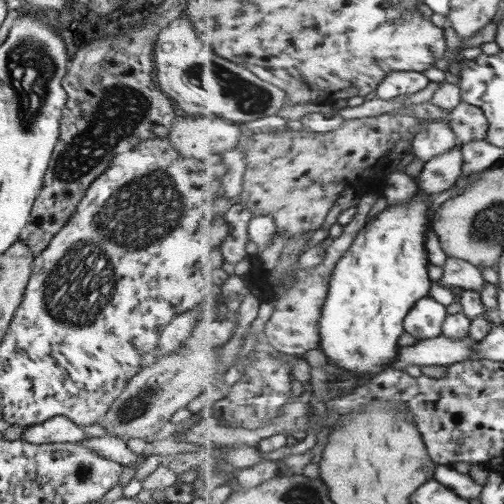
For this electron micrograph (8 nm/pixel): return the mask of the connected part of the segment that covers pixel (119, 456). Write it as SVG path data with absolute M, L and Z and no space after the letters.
M103 435L99 437L87 437L80 441L80 444L86 446L89 450L92 450L95 454L106 458L107 460L112 460L121 466L131 466L134 464L136 467L141 466L144 461L144 457L138 457L135 453L129 451L125 447L125 440L120 437L112 437L111 435Z

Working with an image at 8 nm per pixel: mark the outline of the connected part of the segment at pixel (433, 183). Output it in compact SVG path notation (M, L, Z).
M459 143L457 148L453 148L453 152L449 150L447 154L441 154L435 160L424 164L419 175L422 191L434 196L457 184L464 164L461 148L462 144Z

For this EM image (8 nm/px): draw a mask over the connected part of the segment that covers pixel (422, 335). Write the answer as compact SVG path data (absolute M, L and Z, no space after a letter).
M426 297L406 316L406 332L417 337L419 341L437 338L443 335L443 325L448 317L447 308L433 298Z

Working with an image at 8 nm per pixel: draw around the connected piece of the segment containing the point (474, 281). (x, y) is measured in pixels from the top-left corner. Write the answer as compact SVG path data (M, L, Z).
M449 258L444 267L444 275L439 285L445 288L458 286L463 289L474 291L485 288L485 278L481 274L481 269L462 258Z

